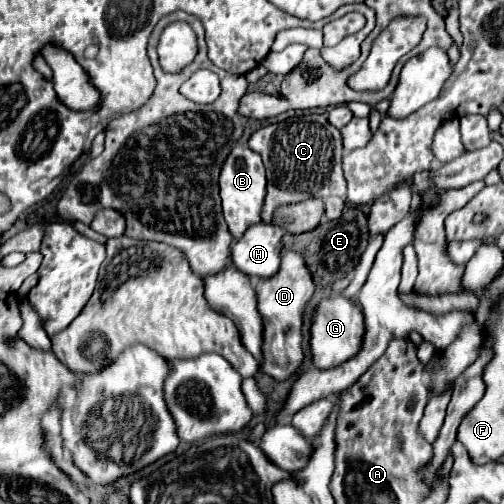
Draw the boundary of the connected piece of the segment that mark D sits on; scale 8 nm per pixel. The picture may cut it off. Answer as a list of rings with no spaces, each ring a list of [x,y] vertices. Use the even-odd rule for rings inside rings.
[[[284,250],[282,252],[282,264],[280,272],[272,278],[262,278],[256,286],[258,296],[258,310],[264,318],[264,362],[262,370],[270,374],[276,380],[290,378],[304,360],[302,350],[302,314],[306,304],[310,302],[314,294],[314,282],[312,276],[298,252]]]

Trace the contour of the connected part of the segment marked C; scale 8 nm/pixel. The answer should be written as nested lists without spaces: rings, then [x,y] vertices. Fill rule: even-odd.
[[[324,114],[292,116],[282,122],[256,130],[250,138],[250,148],[258,152],[266,166],[268,194],[262,210],[262,220],[270,223],[278,206],[296,204],[308,198],[346,196],[346,180],[342,176],[342,134]]]

